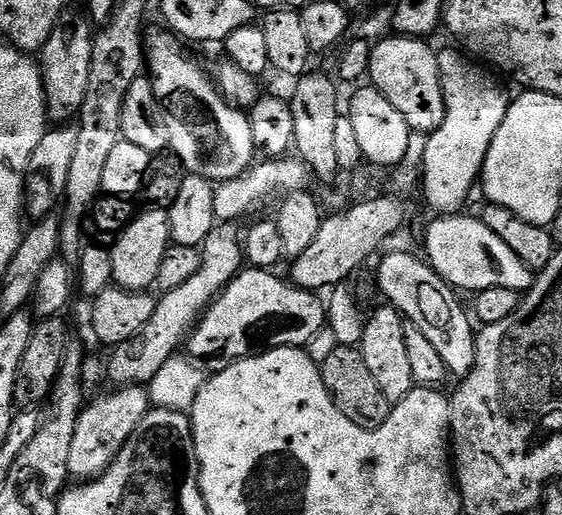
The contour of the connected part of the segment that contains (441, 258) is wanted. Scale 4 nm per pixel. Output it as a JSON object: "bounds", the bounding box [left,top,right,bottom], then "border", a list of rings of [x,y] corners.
{"bounds":[424,215,534,294],"border":[[[440,215],[436,222],[424,233],[424,253],[433,271],[457,291],[472,289],[473,294],[490,287],[506,287],[515,293],[523,294],[534,280],[533,270],[522,263],[484,221],[468,218],[465,215]]]}

